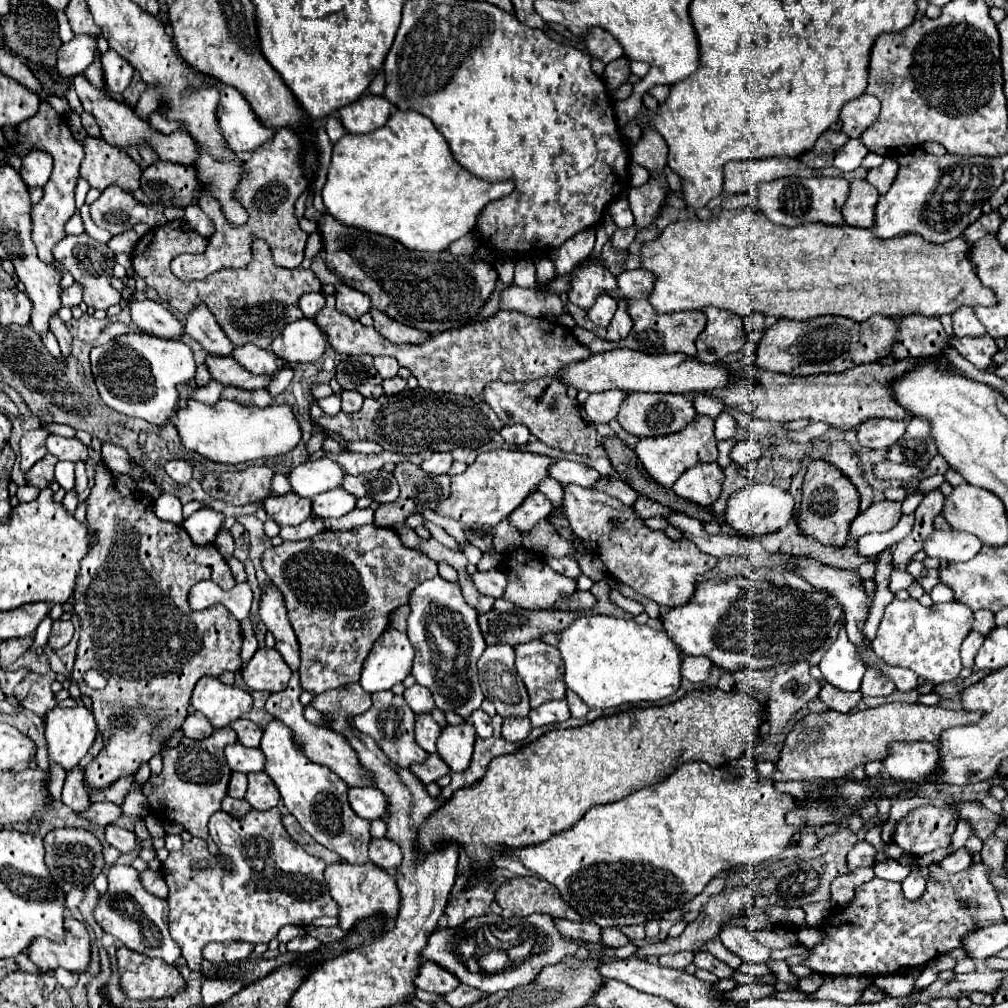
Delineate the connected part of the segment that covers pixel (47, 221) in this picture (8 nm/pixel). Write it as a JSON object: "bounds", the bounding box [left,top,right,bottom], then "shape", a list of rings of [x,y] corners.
{"bounds":[13,100,83,266],"shape":[[[45,100],[41,102],[41,108],[33,118],[29,118],[17,126],[17,132],[19,132],[19,142],[13,146],[13,152],[23,156],[29,148],[41,148],[53,156],[53,172],[51,172],[49,182],[43,188],[43,198],[37,206],[33,206],[33,242],[37,246],[39,260],[53,266],[55,260],[53,260],[51,250],[65,236],[63,226],[75,212],[75,194],[73,192],[75,192],[75,184],[77,184],[77,176],[79,176],[79,164],[83,160],[83,148],[71,136],[65,116],[59,116]]]}

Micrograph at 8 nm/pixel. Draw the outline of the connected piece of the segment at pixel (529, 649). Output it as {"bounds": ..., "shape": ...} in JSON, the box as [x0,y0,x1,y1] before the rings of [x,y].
{"bounds":[515,640,565,708],"shape":[[[539,640],[517,644],[515,668],[529,692],[531,708],[537,708],[549,700],[565,698],[563,660],[555,646]]]}

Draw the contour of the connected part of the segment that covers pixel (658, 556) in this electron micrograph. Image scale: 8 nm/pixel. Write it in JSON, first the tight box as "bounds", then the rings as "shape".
{"bounds":[563,484,717,606],"shape":[[[567,484],[563,490],[563,514],[567,516],[573,532],[581,540],[597,542],[597,556],[601,556],[613,578],[631,586],[637,594],[657,602],[659,606],[683,606],[693,596],[695,576],[709,572],[717,564],[717,558],[699,552],[693,542],[675,542],[669,540],[663,532],[645,528],[643,520],[633,514],[633,508],[625,506],[613,496],[593,488],[581,488],[577,484]]]}

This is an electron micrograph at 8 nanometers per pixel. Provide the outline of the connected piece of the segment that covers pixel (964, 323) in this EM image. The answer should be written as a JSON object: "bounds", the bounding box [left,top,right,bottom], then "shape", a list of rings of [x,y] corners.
{"bounds":[951,308,985,338],"shape":[[[959,308],[959,312],[951,314],[953,320],[953,336],[961,338],[961,336],[983,336],[985,328],[981,326],[981,322],[975,318],[971,308]]]}

